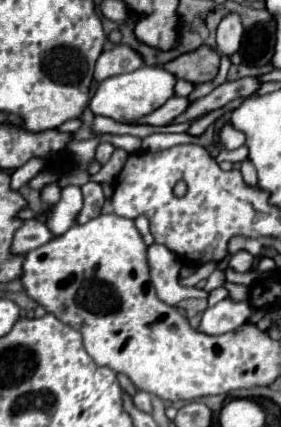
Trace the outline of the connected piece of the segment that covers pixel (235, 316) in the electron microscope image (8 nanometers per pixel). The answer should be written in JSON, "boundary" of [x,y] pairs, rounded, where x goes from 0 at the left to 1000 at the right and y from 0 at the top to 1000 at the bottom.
{"boundary":[[[794,700],[722,733],[722,747],[701,770],[730,785],[794,785],[858,766],[900,728],[907,724],[879,705],[829,710],[815,700]]]}

